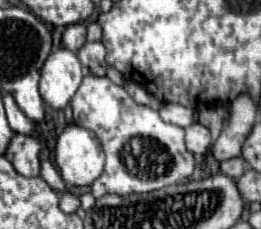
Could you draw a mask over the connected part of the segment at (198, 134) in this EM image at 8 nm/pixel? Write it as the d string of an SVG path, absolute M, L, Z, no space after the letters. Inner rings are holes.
M193 123L191 127L185 129L185 143L187 143L187 149L191 153L195 153L197 157L201 157L209 143L211 143L211 135L209 135L209 129L203 127L201 123Z

